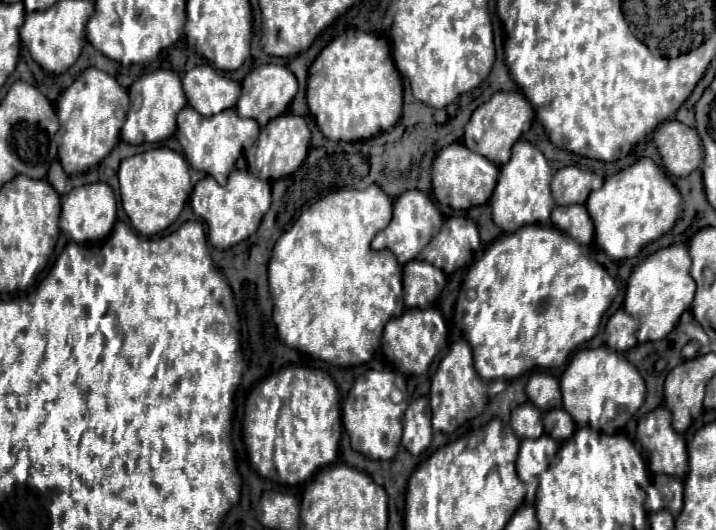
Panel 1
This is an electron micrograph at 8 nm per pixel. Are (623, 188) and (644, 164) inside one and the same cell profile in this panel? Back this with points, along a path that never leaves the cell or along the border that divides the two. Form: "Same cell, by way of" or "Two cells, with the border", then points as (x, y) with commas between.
Same cell, by way of (633, 179)

